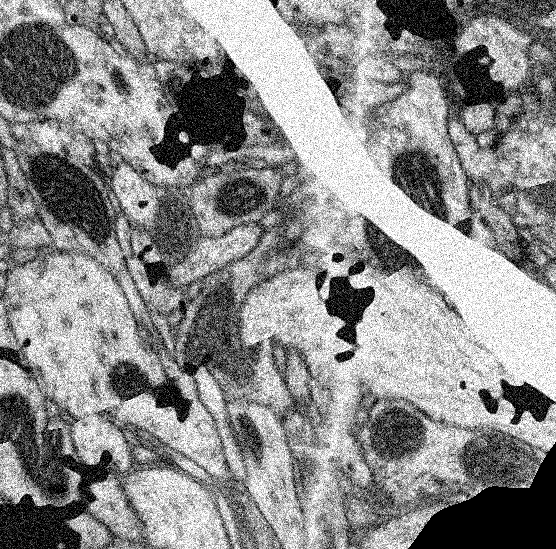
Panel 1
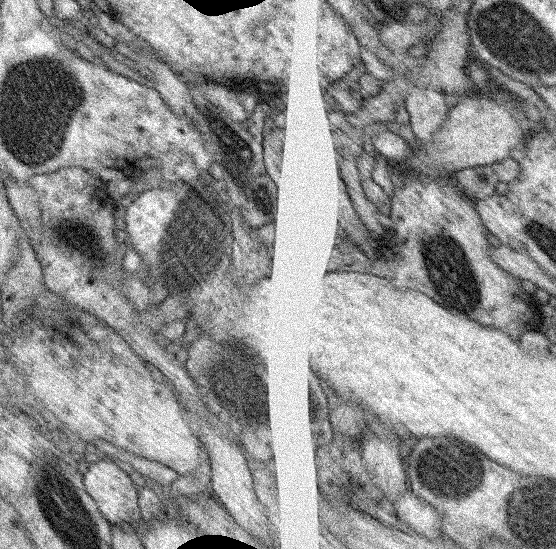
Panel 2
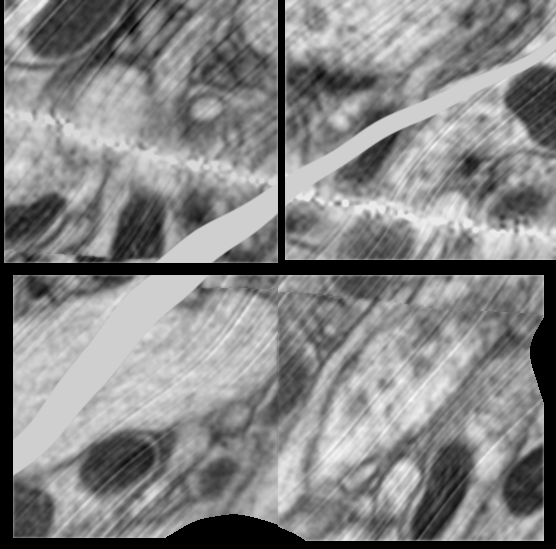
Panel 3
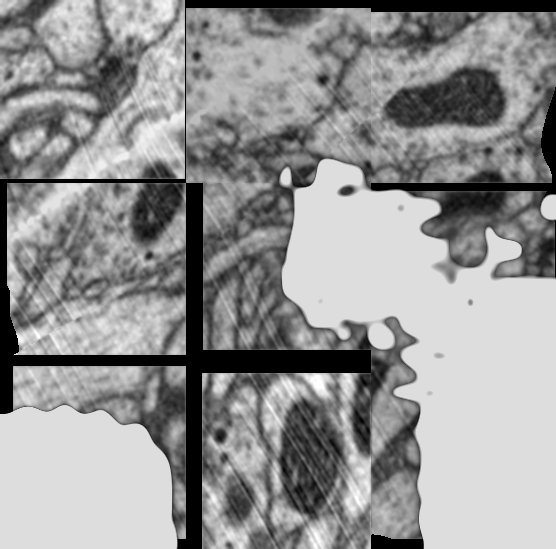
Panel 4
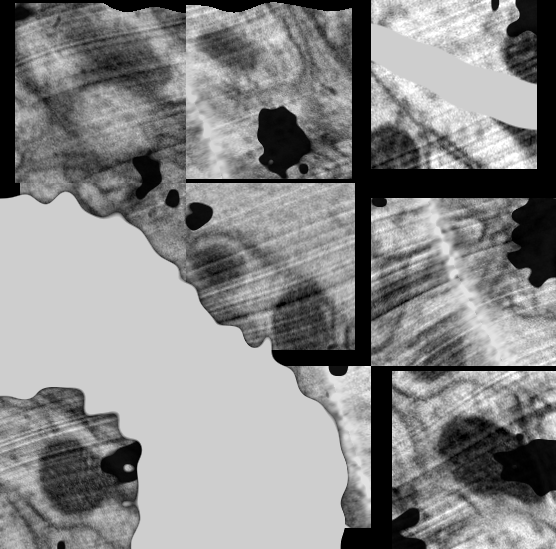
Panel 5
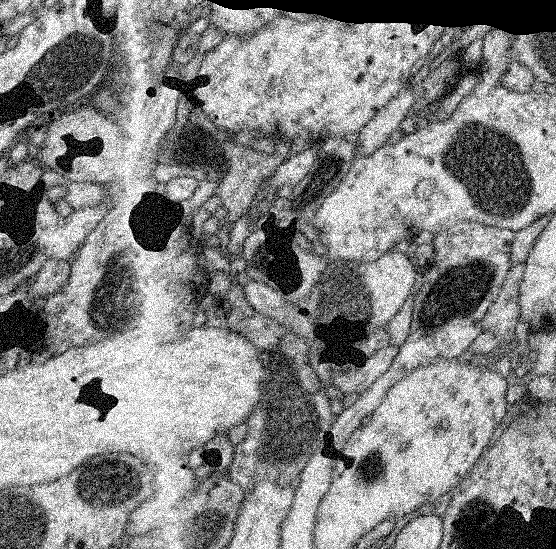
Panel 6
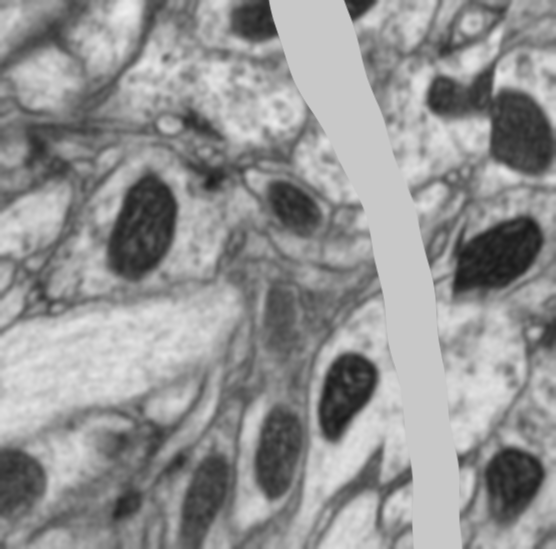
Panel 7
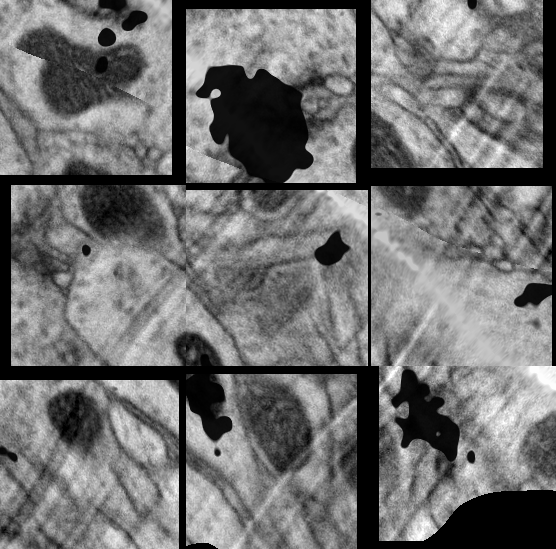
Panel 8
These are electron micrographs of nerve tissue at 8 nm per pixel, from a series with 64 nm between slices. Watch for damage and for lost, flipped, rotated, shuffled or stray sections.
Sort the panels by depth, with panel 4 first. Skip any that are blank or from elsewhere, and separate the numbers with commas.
4, 8, 7, 5, 1, 6, 3, 2

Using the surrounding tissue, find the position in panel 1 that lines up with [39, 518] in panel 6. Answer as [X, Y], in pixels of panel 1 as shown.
[467, 458]

